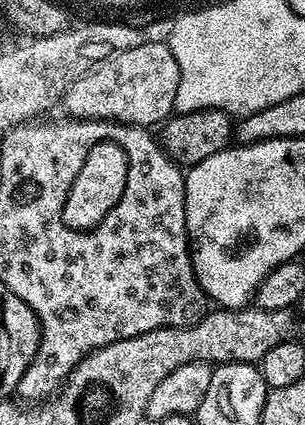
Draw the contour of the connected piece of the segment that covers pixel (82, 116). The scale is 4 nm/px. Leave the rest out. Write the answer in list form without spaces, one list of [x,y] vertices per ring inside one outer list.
[[[143,42],[139,46],[135,46],[131,50],[123,50],[122,52],[116,52],[114,56],[107,57],[103,63],[98,64],[97,67],[90,70],[86,76],[79,78],[74,82],[70,88],[68,88],[63,97],[63,105],[70,117],[79,120],[112,120],[119,124],[136,124],[138,126],[157,126],[162,122],[169,119],[171,113],[174,111],[173,103],[175,102],[175,94],[179,90],[179,62],[175,62],[175,54],[170,50],[168,43],[161,42],[161,44],[149,44],[149,42]]]

